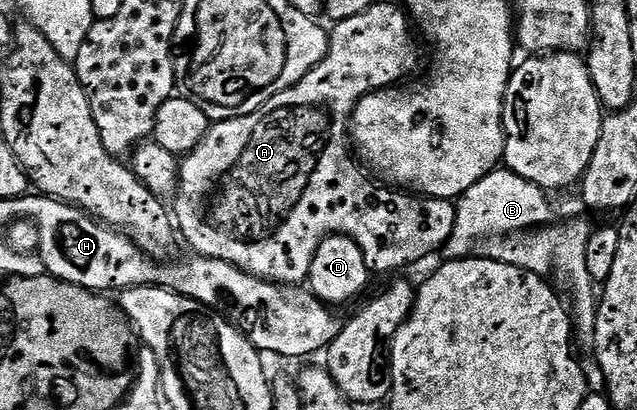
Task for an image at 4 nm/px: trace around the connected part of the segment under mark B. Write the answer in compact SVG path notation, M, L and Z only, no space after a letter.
M506 167L496 168L458 198L456 227L446 243L445 253L453 261L460 261L462 257L484 257L509 263L544 279L550 278L550 273L556 273L571 292L569 303L573 308L578 340L580 337L587 347L591 347L595 343L600 298L597 282L585 265L585 247L589 247L593 225L579 217L585 213L582 200L565 202L559 209L563 218L559 218L547 197L550 197L548 190L540 185L521 179L521 175Z

